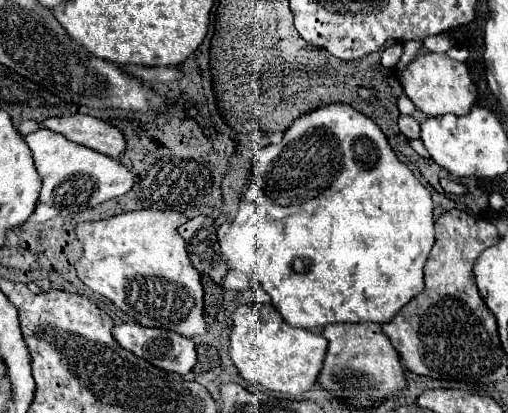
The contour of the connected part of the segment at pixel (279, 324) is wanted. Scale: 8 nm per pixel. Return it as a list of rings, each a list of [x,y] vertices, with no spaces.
[[[245,304],[233,312],[233,328],[229,334],[229,358],[239,374],[267,390],[283,394],[303,394],[311,390],[323,366],[327,342],[321,334],[289,326],[271,304]]]

